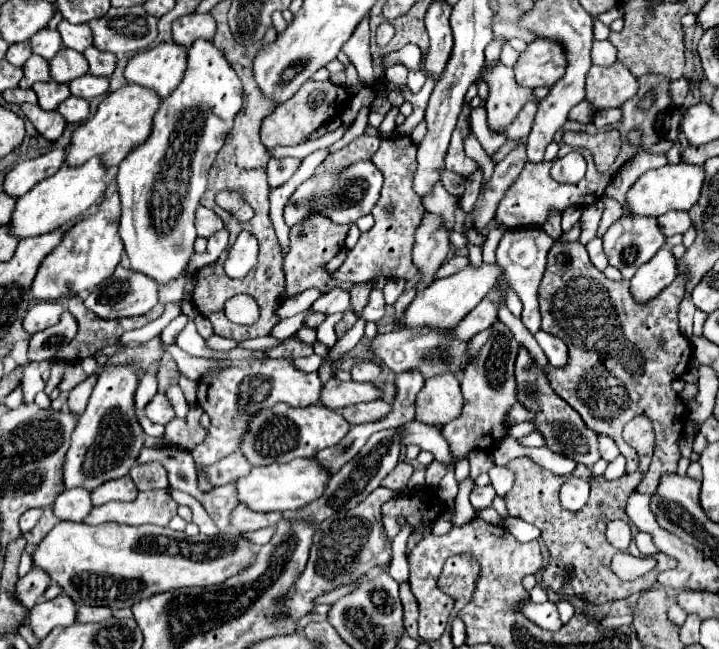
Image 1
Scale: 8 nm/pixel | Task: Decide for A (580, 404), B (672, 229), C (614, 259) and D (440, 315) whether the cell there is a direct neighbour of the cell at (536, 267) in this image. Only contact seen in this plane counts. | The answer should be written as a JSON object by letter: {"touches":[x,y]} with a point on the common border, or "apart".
{"A":{"touches":[540,285]},"B":"apart","C":"apart","D":{"touches":[500,266]}}

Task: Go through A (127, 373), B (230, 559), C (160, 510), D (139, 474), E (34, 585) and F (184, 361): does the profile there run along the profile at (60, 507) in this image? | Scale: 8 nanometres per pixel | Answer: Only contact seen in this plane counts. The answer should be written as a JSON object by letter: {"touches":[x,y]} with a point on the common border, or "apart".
{"A":{"touches":[78,486]},"B":{"touches":[72,521]},"C":{"touches":[88,514]},"D":"apart","E":"apart","F":"apart"}

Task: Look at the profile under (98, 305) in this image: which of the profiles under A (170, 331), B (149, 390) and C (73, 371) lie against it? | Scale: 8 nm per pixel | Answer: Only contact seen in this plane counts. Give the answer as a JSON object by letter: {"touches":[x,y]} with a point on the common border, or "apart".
{"A":"apart","B":"apart","C":"apart"}

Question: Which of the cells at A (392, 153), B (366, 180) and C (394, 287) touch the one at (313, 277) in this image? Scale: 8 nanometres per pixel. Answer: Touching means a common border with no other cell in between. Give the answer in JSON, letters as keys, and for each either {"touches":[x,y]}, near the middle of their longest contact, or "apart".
{"A":{"touches":[337,279]},"B":{"touches":[323,215]},"C":"apart"}

